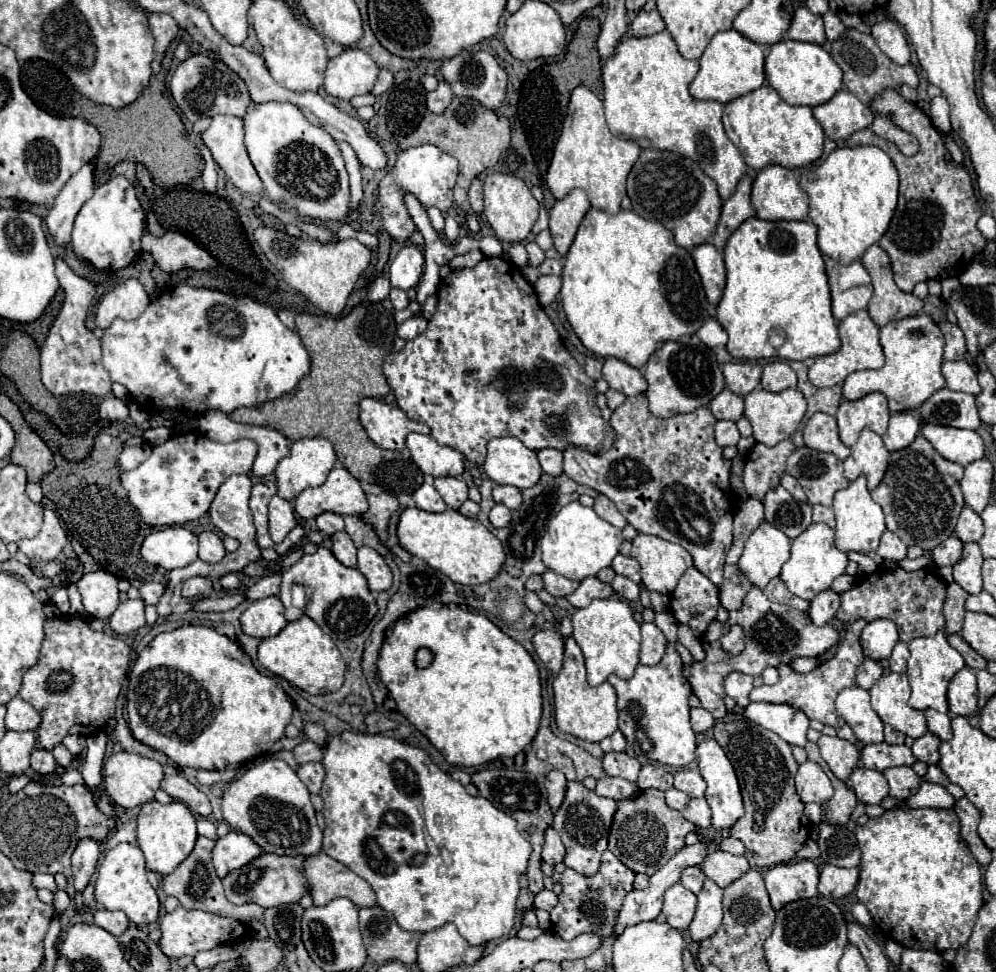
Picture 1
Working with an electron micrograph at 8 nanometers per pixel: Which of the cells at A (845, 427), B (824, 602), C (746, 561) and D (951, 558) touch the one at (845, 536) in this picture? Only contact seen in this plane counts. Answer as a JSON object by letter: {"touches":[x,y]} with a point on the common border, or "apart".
{"A":"apart","B":"apart","C":"apart","D":"apart"}

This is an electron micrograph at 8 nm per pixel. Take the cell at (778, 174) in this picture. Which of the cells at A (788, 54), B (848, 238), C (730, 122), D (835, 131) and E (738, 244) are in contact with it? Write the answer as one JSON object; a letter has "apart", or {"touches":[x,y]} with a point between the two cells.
{"A":"apart","B":{"touches":[805,193]},"C":{"touches":[779,165]},"D":"apart","E":{"touches":[780,219]}}

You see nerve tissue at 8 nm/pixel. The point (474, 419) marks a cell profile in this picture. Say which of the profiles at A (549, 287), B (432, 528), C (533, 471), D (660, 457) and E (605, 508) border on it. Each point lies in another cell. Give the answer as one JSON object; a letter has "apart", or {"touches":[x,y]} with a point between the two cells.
{"A":{"touches":[537,297]},"B":"apart","C":{"touches":[505,436]},"D":{"touches":[596,452]},"E":"apart"}

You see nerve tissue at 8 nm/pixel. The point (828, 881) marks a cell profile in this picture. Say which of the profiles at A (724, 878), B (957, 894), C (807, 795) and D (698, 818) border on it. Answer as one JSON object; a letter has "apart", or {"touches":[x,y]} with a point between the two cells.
{"A":"apart","B":{"touches":[857,880]},"C":"apart","D":"apart"}

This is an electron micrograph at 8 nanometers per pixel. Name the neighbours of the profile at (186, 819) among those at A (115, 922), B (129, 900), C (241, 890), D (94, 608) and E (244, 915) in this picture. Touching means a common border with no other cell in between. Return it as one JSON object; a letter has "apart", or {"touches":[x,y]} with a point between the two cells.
{"A":"apart","B":{"touches":[143,855]},"C":"apart","D":"apart","E":{"touches":[185,858]}}

